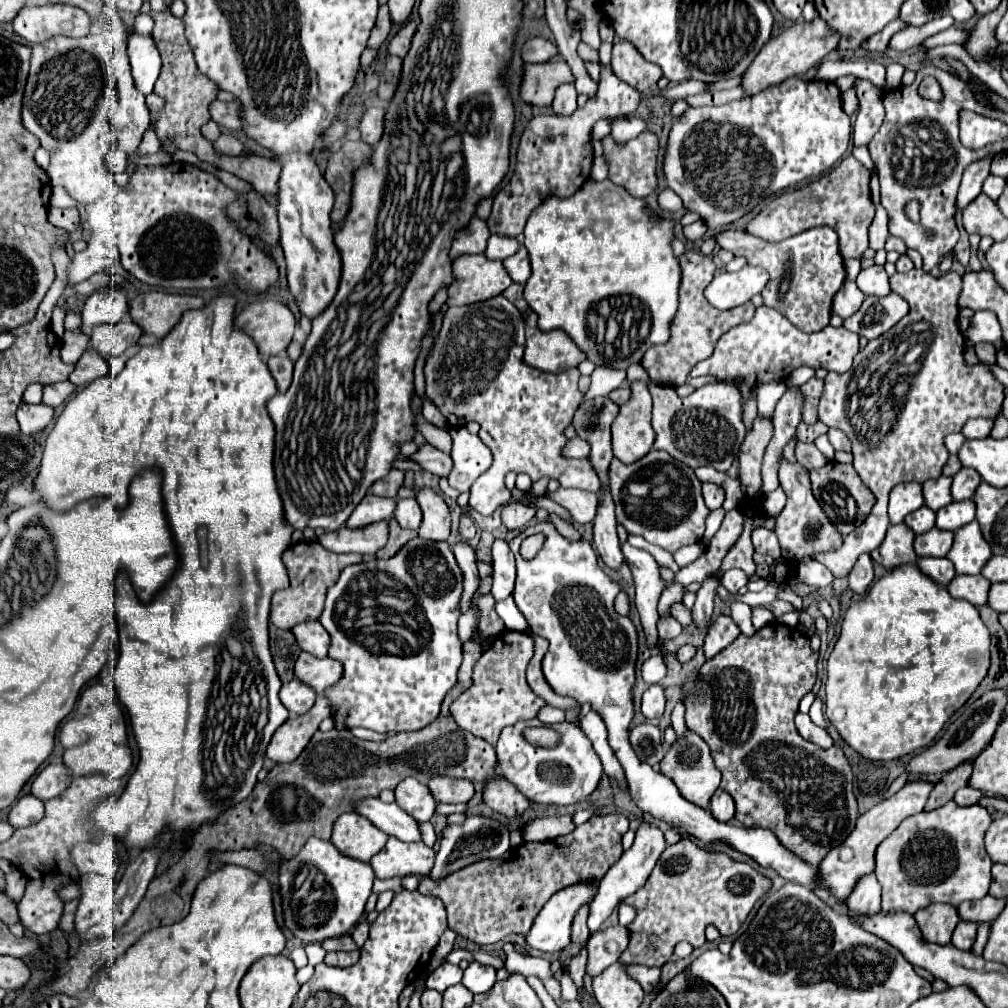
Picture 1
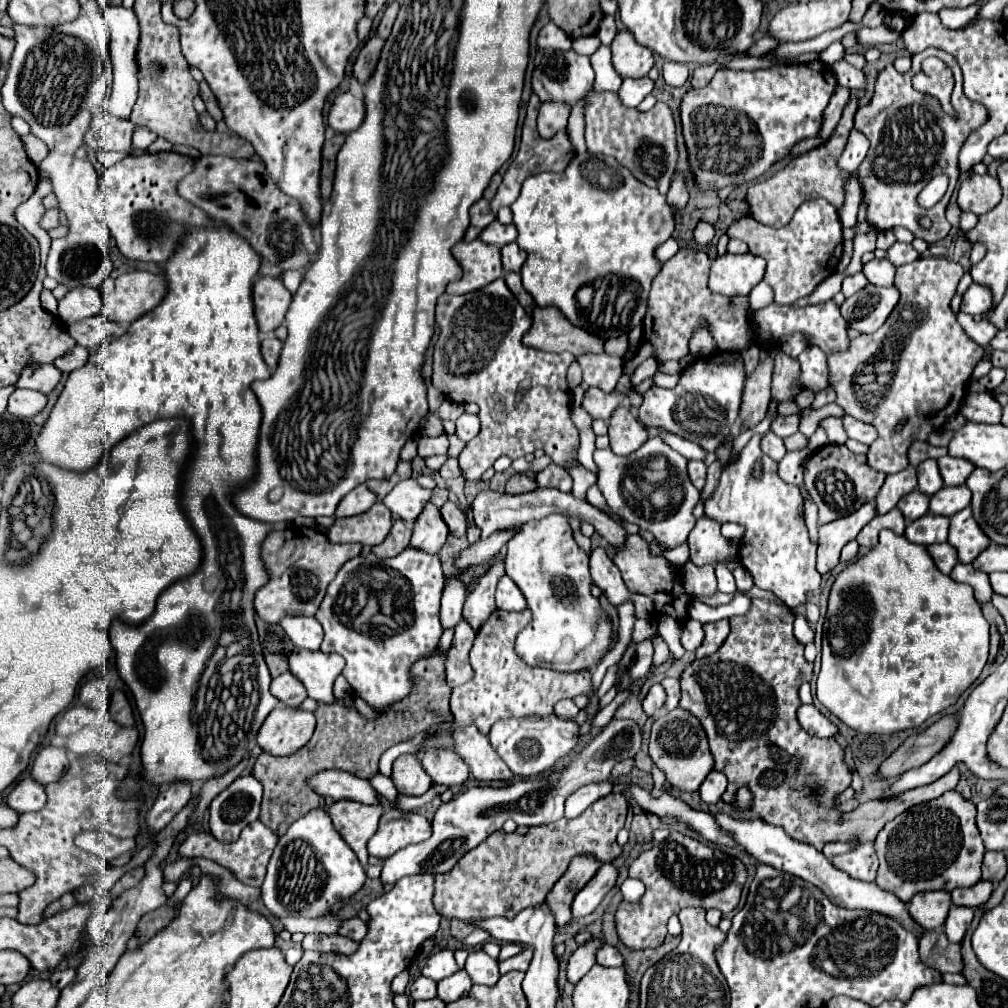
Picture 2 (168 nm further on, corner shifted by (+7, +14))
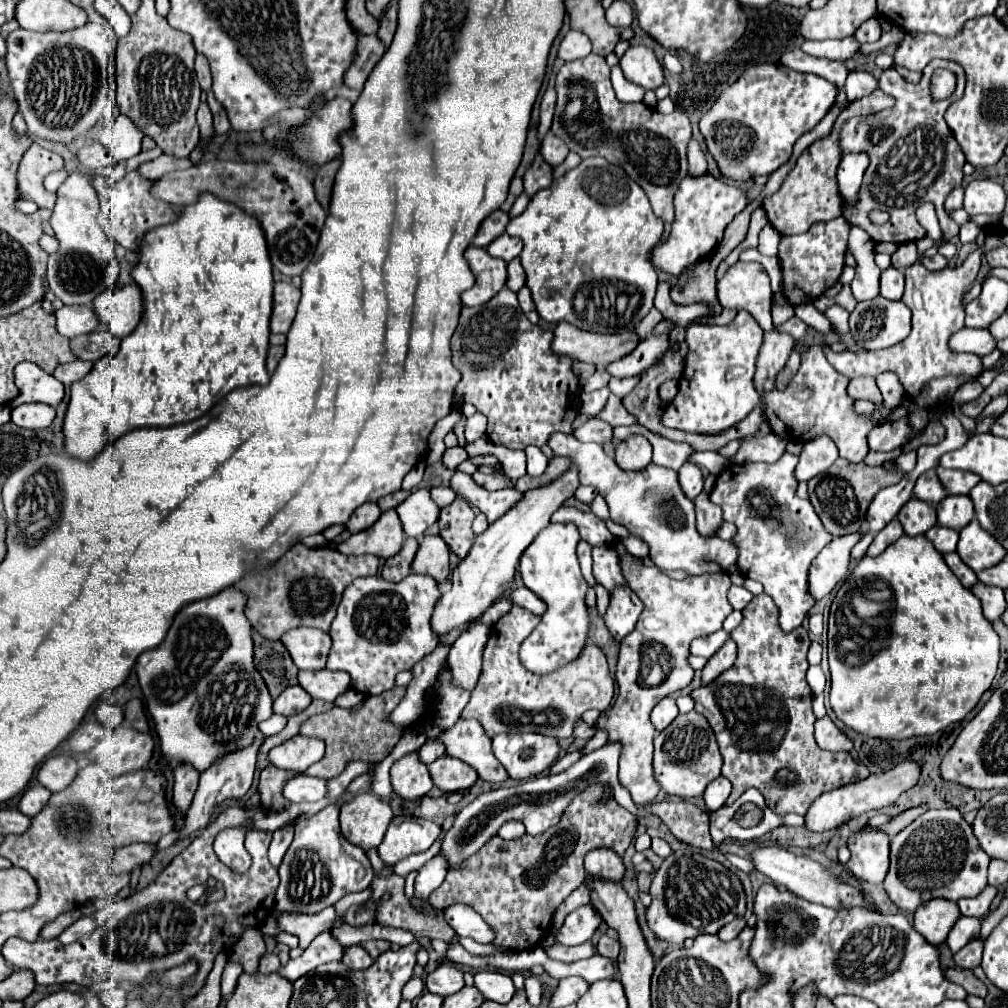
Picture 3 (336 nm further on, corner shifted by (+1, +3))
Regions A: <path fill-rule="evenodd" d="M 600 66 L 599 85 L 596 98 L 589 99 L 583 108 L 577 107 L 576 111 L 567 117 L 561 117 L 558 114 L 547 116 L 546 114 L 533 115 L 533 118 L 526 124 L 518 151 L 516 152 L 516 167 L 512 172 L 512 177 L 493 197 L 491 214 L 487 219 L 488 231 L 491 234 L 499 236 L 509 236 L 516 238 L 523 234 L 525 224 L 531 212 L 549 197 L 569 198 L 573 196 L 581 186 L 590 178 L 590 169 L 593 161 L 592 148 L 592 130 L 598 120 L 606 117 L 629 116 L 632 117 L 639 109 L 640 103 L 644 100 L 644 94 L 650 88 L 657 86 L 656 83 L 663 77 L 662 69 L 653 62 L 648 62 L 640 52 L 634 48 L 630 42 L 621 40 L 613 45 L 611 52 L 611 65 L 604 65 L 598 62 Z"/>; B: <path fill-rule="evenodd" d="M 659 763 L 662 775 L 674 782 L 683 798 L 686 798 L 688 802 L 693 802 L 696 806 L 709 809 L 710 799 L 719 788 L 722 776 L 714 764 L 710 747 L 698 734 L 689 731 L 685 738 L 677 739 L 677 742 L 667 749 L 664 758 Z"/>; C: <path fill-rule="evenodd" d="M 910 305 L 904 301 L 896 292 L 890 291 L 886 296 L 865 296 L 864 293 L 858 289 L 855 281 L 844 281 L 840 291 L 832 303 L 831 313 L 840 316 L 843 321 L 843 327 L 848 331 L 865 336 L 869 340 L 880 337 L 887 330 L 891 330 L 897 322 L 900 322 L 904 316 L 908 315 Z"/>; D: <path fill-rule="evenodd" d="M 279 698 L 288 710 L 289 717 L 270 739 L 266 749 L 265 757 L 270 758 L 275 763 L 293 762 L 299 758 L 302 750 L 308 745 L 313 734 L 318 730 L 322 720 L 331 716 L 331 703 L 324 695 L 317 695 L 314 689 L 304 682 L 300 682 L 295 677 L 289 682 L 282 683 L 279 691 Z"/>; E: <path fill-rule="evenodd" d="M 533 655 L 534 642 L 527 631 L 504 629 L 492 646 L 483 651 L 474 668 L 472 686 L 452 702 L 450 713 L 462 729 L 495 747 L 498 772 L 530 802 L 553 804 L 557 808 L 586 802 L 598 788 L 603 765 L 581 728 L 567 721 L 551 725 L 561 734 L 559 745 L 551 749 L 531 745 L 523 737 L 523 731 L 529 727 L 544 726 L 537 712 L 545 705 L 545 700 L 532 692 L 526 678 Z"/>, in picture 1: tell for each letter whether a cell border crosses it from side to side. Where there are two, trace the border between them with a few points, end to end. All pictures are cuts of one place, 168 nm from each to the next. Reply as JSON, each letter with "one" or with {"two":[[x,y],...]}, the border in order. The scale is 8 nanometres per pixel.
{"A":{"two":[[611,65],[611,69],[623,81],[641,92]]},"B":"one","C":{"two":[[865,296],[857,310],[842,320]]},"D":{"two":[[317,695],[312,705],[306,711],[289,715]]},"E":{"two":[[536,717],[519,720],[507,725],[499,734],[494,744],[495,746]]}}

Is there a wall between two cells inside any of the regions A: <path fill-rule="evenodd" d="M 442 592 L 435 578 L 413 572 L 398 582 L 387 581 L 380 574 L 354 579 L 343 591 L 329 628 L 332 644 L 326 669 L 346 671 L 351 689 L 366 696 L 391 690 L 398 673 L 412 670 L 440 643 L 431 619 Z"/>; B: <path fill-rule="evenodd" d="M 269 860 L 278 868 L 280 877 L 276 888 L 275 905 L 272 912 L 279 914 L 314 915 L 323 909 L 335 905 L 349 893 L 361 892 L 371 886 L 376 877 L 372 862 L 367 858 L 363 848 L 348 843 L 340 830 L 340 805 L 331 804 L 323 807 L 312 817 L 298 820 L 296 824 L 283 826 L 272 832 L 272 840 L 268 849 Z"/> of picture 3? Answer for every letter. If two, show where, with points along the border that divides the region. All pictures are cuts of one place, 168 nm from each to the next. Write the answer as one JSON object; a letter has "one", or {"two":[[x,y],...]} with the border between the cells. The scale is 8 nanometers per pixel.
{"A":"one","B":{"two":[[293,825],[292,841],[282,856],[278,867]]}}

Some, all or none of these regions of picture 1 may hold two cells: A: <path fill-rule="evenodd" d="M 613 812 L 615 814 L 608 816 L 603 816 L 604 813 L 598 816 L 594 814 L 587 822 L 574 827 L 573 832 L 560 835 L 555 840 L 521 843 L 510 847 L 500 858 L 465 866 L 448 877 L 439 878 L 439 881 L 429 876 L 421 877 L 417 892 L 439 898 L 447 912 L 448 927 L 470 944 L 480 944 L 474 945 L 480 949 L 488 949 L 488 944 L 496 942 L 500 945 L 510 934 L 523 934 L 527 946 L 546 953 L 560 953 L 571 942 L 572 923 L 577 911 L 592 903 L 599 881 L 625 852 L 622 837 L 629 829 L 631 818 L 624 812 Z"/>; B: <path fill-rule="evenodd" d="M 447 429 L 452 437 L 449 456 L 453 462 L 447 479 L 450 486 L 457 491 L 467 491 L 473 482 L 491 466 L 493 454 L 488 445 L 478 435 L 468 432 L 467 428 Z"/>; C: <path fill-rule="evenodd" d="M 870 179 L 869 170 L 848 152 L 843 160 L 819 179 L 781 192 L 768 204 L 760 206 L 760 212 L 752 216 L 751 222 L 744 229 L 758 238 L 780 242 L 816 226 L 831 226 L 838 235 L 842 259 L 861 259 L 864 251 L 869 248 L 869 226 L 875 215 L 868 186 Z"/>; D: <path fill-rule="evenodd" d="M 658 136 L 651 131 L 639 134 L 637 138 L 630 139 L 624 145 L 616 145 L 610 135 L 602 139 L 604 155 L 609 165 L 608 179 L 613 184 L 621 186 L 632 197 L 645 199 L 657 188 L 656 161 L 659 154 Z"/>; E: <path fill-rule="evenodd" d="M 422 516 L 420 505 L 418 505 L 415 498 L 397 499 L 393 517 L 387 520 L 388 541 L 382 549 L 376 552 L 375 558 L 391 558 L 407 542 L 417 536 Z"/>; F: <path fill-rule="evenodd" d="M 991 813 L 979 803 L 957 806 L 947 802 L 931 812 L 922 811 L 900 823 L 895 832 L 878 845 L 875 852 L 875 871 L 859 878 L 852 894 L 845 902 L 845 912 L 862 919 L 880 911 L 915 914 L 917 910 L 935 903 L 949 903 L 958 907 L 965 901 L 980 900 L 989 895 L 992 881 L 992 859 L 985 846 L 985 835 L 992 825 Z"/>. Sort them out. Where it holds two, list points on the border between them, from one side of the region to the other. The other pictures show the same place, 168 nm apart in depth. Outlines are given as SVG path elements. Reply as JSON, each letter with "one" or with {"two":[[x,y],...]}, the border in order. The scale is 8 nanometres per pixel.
{"A":{"two":[[598,881],[580,880],[559,889],[541,907],[530,929],[524,934]]},"B":"one","C":"one","D":"one","E":{"two":[[393,517],[404,528],[416,531]]},"F":{"two":[[873,872],[880,887],[881,910]]}}

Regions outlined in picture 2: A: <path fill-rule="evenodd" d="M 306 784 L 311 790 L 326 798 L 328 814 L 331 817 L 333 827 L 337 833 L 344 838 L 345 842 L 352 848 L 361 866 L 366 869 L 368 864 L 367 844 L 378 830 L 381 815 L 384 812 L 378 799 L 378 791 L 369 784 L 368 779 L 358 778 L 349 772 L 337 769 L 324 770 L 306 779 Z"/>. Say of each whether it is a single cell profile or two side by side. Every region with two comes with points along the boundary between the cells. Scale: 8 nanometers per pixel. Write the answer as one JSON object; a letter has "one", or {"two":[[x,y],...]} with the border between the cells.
{"A":{"two":[[329,802],[336,799],[350,799],[363,803],[376,803],[379,806]]}}

